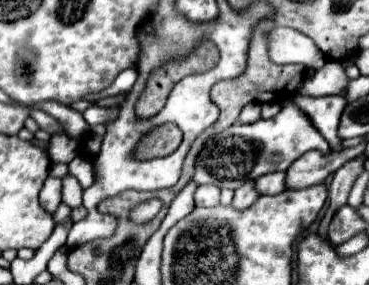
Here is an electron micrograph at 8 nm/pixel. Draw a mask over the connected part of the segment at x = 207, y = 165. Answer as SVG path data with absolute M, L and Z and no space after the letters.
M287 100L275 118L261 118L253 124L231 124L225 128L225 134L215 134L215 138L207 140L203 150L197 154L193 182L215 184L219 188L227 184L227 188L237 190L243 182L255 180L263 174L285 172L301 154L313 148L325 154L331 150L323 136L311 126L309 118L303 116L301 110L295 110L291 100Z

